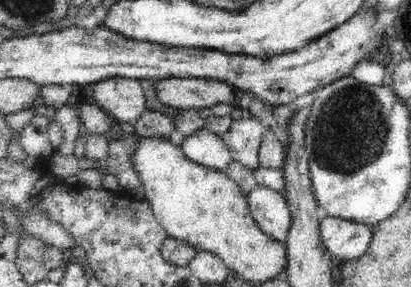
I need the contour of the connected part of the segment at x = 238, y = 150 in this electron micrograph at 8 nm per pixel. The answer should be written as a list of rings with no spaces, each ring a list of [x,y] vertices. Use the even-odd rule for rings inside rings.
[[[244,115],[233,120],[231,128],[220,138],[227,146],[232,160],[254,172],[254,168],[260,166],[258,152],[265,132],[264,125],[257,117]]]

